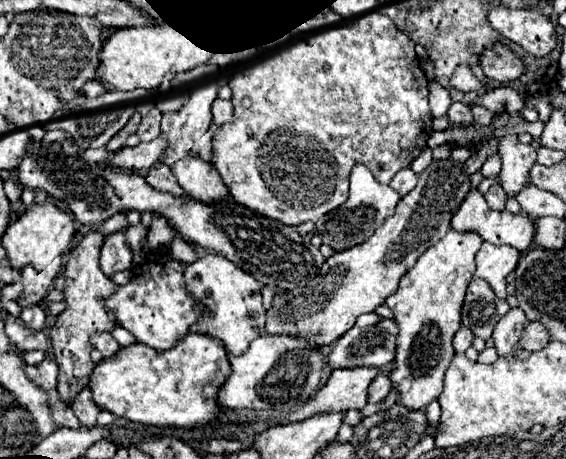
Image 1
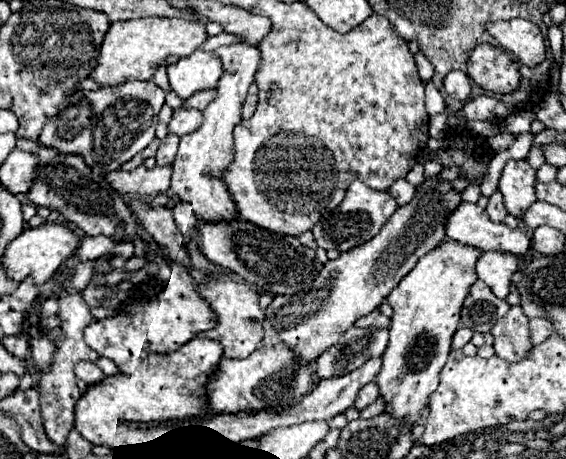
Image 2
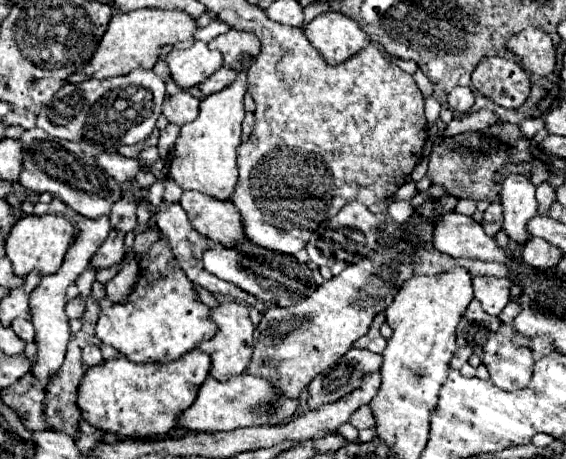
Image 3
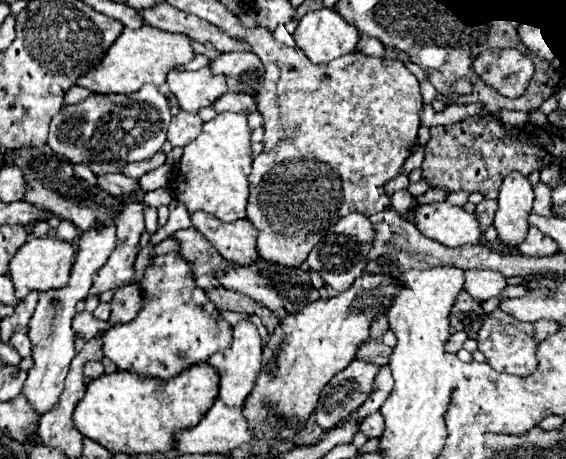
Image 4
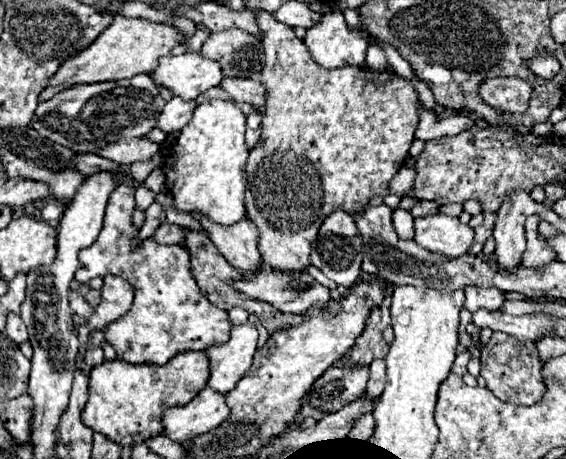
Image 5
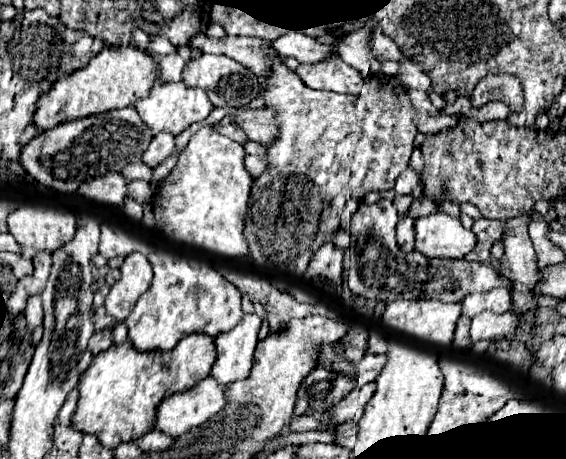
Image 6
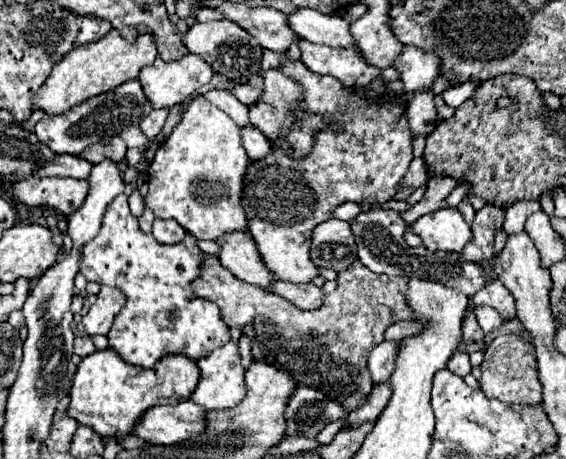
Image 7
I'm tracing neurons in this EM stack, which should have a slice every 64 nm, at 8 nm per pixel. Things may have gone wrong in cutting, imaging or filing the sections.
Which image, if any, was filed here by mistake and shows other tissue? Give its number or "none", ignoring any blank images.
none

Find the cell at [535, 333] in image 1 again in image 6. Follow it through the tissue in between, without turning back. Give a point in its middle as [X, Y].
[552, 353]

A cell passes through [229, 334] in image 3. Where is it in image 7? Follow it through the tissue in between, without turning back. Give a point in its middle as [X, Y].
[222, 374]

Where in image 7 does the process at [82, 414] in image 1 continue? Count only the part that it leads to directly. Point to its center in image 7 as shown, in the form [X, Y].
[87, 442]

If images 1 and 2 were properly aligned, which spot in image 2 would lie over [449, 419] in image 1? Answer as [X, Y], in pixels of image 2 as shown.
[441, 413]

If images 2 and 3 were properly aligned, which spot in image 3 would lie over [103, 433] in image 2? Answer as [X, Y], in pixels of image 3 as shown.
[106, 418]

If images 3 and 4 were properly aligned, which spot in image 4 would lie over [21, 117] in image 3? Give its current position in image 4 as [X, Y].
[31, 132]

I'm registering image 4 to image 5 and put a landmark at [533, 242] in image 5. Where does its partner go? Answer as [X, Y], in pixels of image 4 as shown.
[536, 233]

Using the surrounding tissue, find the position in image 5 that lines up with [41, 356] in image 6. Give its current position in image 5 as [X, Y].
[37, 363]

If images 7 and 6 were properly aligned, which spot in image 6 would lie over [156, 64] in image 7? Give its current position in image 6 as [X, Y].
[149, 96]

